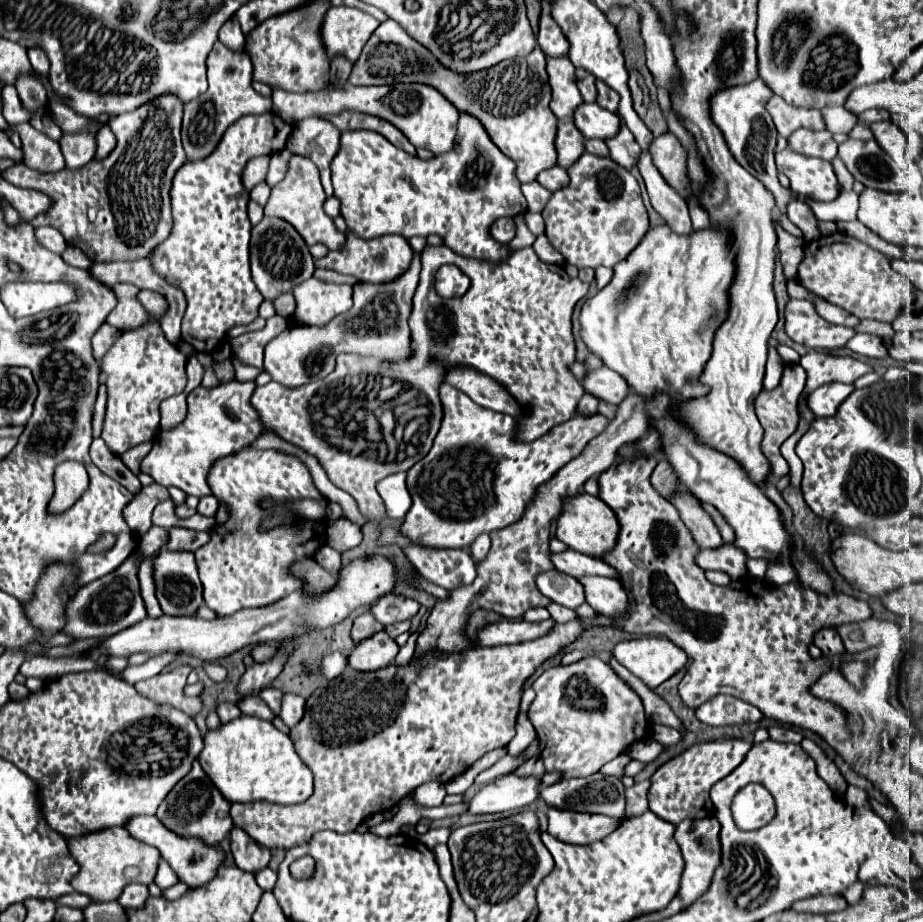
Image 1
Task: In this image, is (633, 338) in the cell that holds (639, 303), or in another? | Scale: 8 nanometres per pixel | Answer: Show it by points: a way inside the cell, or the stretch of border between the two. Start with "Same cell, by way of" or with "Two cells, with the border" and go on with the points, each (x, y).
Same cell, by way of (636, 327)

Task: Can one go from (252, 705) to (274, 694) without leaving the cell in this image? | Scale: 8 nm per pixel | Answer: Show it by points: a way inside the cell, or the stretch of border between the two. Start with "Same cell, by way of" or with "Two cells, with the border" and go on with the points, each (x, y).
Two cells, with the border (258, 694), (258, 697), (262, 699), (264, 703), (268, 704), (268, 707), (271, 708), (272, 713), (274, 713), (275, 716)

